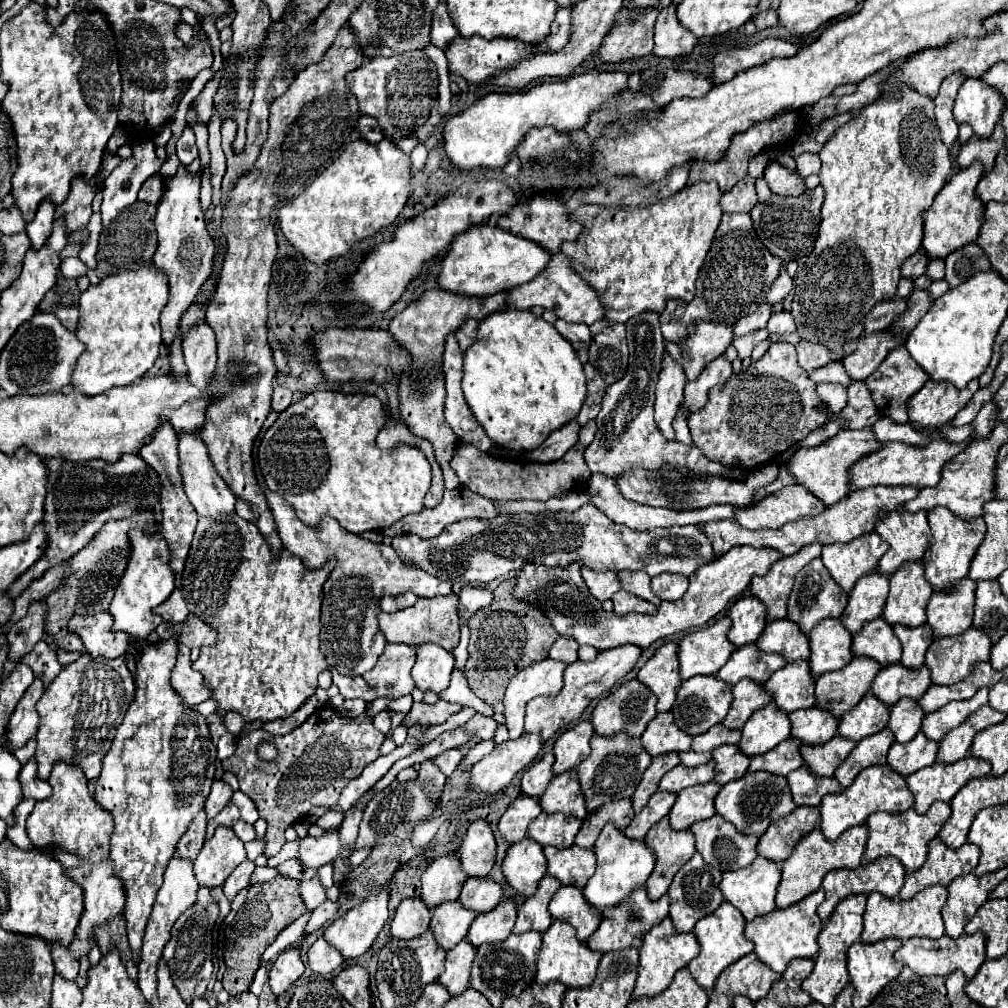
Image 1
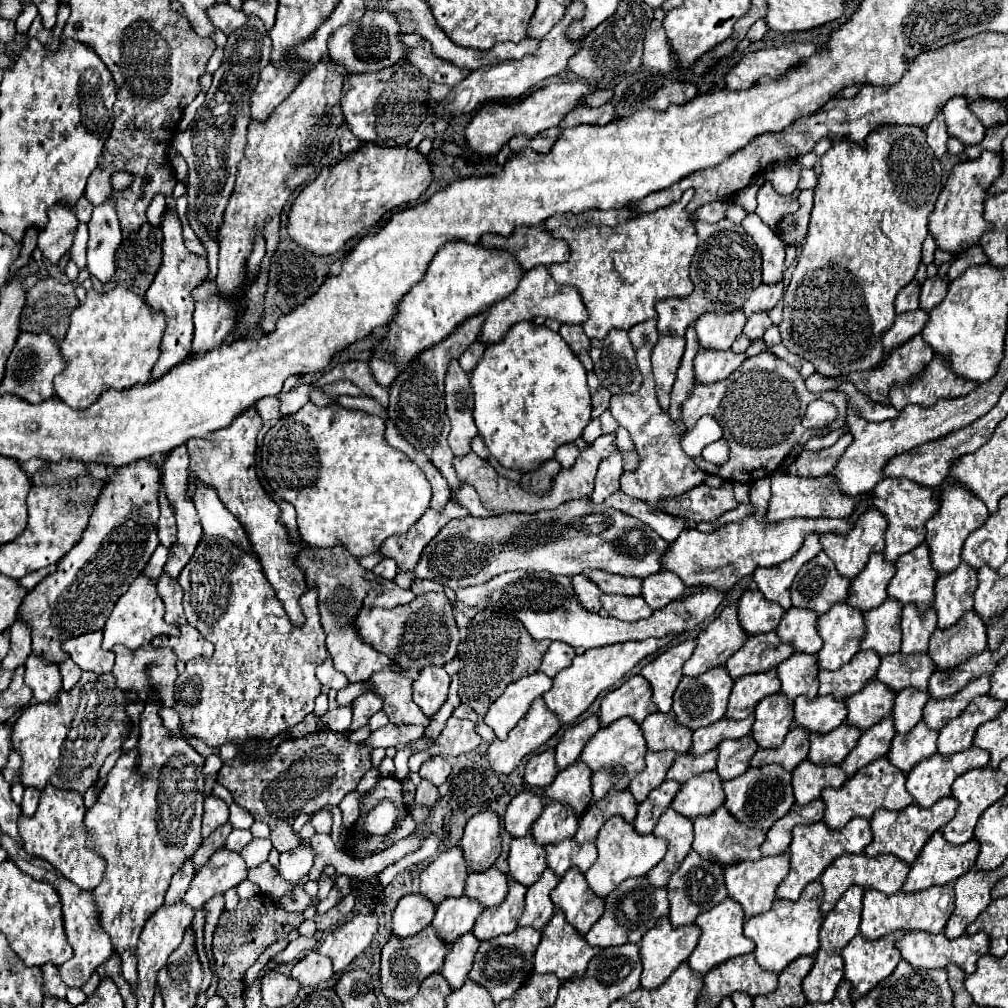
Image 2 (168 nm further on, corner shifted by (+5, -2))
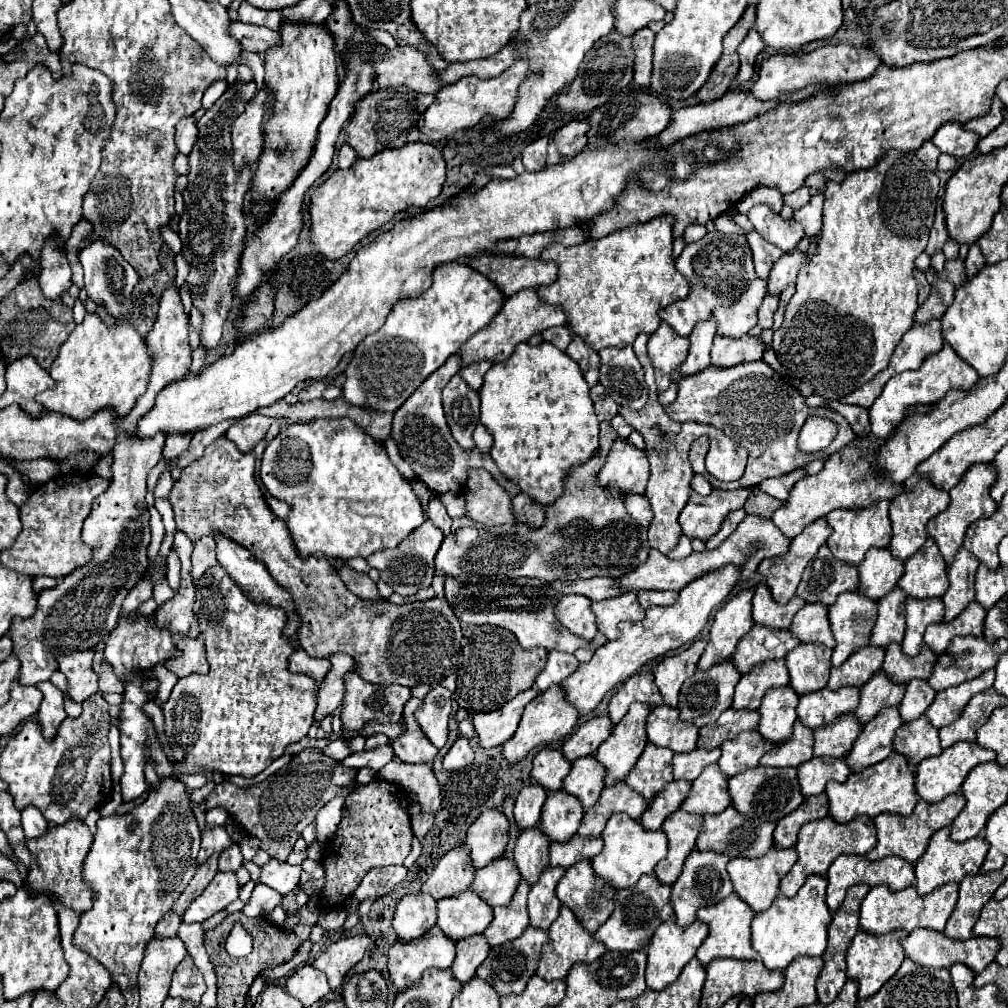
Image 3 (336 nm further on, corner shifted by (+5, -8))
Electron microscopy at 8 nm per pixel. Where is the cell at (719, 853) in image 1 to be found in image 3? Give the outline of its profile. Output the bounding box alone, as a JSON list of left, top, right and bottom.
[697,807,775,857]

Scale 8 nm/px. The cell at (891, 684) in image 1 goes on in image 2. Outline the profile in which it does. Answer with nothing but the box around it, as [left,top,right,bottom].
[877,653,937,691]

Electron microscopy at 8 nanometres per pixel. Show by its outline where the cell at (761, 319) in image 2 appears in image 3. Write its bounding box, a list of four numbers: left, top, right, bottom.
[757,295,779,329]

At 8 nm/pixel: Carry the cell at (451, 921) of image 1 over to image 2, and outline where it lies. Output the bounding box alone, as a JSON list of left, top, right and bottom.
[433,895,485,943]

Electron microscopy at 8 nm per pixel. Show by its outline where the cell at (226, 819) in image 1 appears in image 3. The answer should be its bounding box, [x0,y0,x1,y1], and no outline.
[173,855,219,915]

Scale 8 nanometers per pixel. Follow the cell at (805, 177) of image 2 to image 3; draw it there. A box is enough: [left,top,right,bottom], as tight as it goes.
[785,185,811,209]

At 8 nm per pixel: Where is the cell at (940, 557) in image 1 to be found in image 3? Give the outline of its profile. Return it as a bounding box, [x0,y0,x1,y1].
[927,463,997,565]

